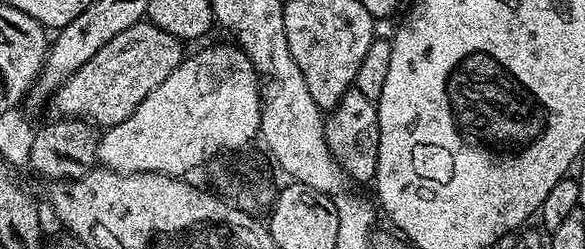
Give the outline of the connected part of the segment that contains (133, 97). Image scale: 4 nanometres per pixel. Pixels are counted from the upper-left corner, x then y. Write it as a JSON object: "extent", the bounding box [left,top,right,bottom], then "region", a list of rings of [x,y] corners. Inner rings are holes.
{"extent":[54,20,184,128],"region":[[[147,20],[126,28],[126,32],[118,32],[110,44],[102,44],[102,48],[56,90],[54,103],[60,113],[57,115],[83,119],[100,128],[122,124],[122,120],[126,120],[126,116],[130,116],[130,112],[134,112],[134,108],[138,108],[138,104],[184,61],[184,46],[181,39],[162,32],[162,28]]]}

